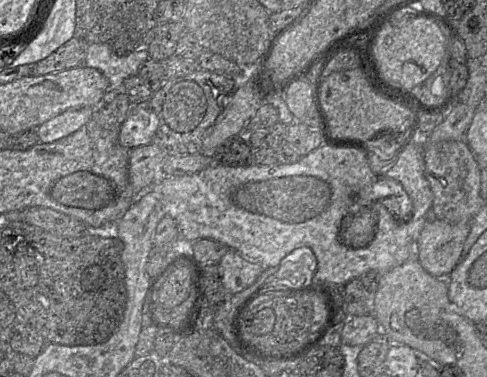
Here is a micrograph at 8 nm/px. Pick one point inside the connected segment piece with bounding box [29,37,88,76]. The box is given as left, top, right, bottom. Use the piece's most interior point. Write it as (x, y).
(71, 54)

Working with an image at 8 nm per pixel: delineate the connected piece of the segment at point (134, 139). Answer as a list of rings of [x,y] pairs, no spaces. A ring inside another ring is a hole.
[[[132,105],[121,124],[118,142],[127,149],[152,143],[158,127],[158,117],[147,105]]]

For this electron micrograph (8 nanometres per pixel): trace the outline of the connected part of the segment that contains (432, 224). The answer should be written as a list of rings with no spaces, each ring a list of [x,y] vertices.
[[[430,218],[421,230],[416,259],[430,275],[446,278],[461,260],[470,223],[449,223]]]

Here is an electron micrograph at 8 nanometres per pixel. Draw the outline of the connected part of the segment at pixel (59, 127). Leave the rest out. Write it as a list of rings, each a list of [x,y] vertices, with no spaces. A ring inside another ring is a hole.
[[[96,107],[68,109],[36,128],[40,143],[52,143],[79,130],[86,124]]]

